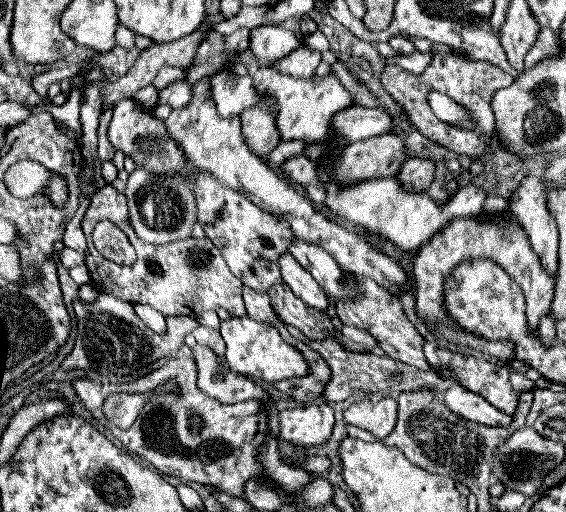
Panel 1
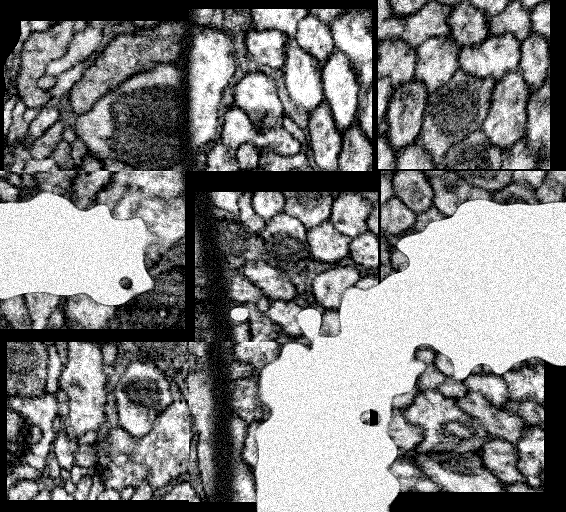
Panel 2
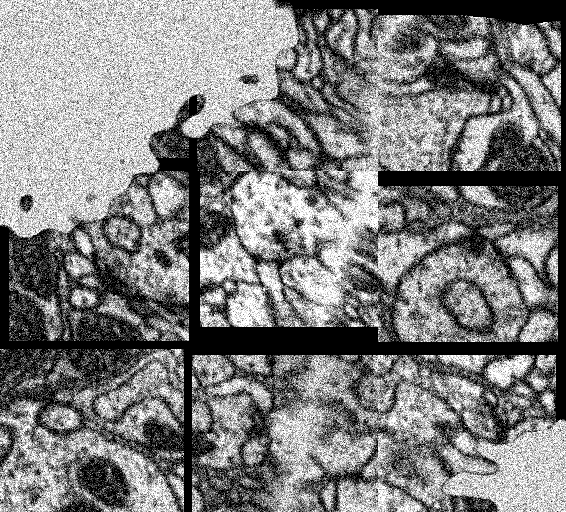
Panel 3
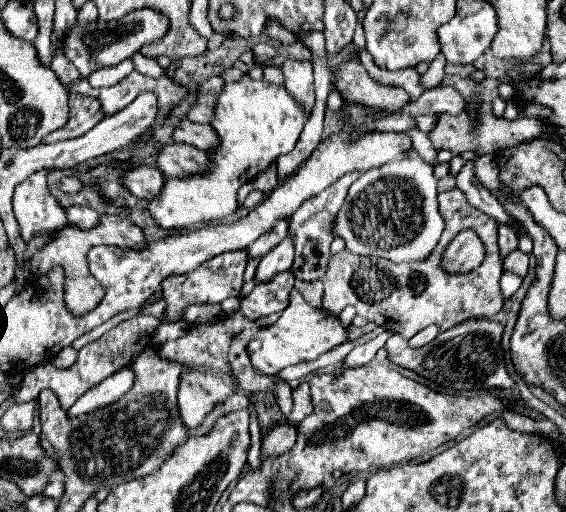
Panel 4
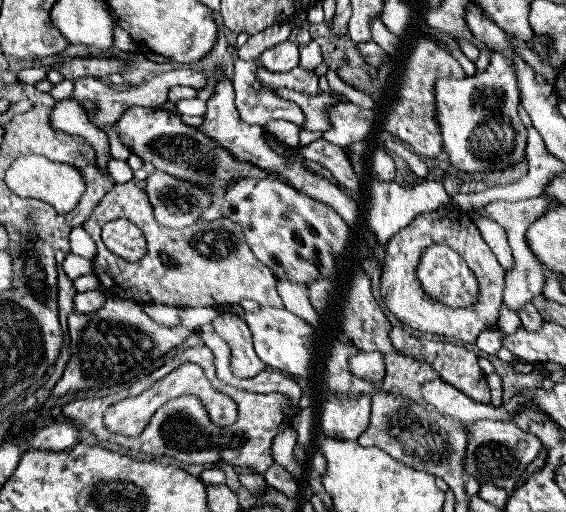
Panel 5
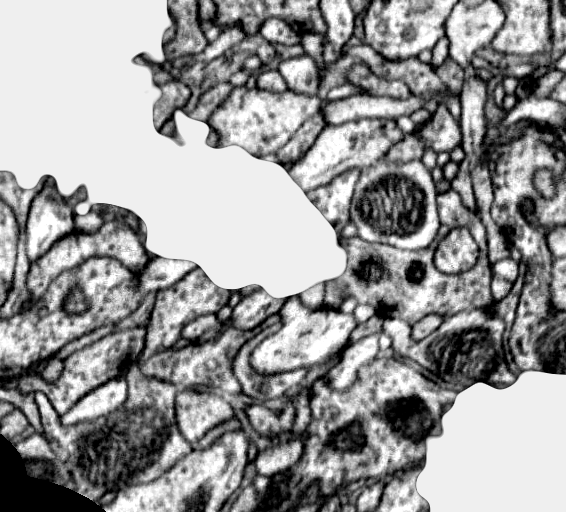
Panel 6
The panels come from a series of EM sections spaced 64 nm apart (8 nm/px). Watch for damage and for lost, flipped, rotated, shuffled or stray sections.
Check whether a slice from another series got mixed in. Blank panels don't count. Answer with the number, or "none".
2

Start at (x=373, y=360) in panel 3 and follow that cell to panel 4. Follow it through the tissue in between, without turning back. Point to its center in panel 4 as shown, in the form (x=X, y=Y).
(x=222, y=277)

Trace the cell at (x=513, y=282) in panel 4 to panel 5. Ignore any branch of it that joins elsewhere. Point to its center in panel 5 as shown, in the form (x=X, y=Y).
(x=87, y=283)

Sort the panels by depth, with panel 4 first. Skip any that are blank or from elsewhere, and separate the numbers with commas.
4, 6, 1, 5, 3

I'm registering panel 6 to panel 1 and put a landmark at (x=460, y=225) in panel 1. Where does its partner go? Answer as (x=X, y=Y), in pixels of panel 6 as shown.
(x=113, y=230)

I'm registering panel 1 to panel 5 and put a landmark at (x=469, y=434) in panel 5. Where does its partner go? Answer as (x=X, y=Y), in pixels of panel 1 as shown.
(x=489, y=441)

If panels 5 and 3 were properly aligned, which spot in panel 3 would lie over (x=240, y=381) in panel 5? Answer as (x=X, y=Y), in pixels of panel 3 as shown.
(x=211, y=388)

